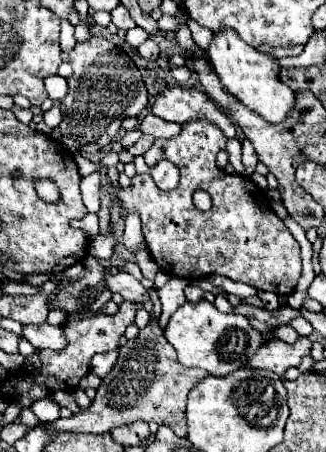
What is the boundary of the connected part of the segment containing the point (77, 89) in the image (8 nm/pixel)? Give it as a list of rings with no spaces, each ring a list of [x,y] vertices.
[[[91,36],[87,42],[77,44],[69,58],[73,76],[67,80],[69,92],[61,100],[61,142],[69,150],[93,154],[113,142],[123,118],[139,116],[147,108],[147,88],[133,60],[111,40]]]

